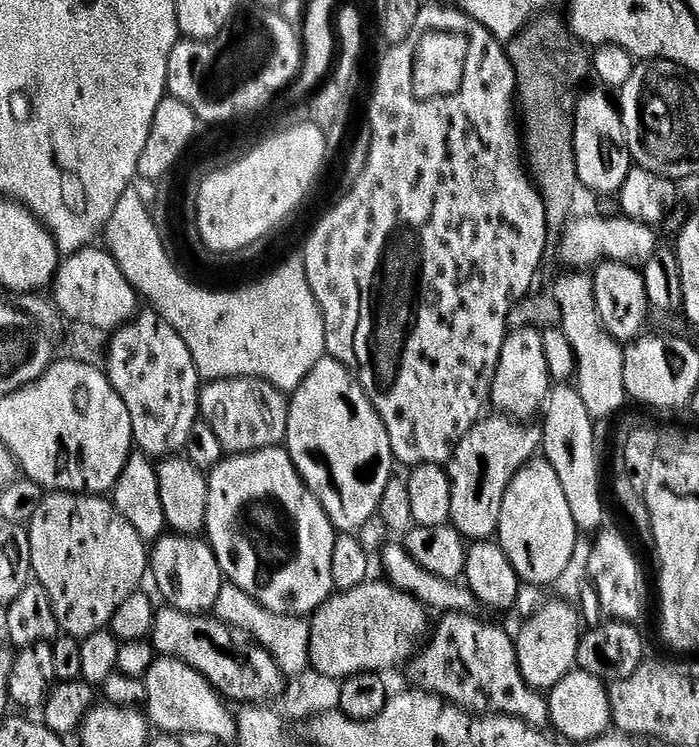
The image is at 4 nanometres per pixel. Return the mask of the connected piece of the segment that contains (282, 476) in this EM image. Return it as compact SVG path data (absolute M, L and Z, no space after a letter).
M283 447L232 454L224 459L228 460L207 473L206 539L218 558L225 581L250 594L250 598L274 614L311 617L318 609L318 600L334 592L332 563L338 530L330 522L318 498L304 485L303 478Z

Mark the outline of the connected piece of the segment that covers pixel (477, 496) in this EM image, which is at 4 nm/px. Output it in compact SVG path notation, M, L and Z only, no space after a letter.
M492 414L492 417L481 419L468 431L456 446L456 452L446 465L450 482L450 524L457 528L460 535L468 542L488 542L497 535L501 525L500 515L506 506L508 488L512 480L520 473L521 468L541 451L544 434L539 427L531 428L531 423L521 422L503 414Z

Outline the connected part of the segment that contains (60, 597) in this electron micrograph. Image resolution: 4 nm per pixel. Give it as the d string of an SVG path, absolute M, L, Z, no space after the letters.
M48 494L37 506L37 512L27 525L30 554L35 579L50 594L60 632L83 638L105 631L114 614L126 598L141 587L150 572L150 548L144 539L122 518L115 504L96 494Z

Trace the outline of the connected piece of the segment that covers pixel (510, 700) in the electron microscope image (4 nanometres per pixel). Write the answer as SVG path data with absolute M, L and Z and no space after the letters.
M450 612L441 615L437 624L435 621L430 632L432 641L428 645L425 643L411 661L412 676L420 683L417 685L423 691L473 714L514 716L525 724L547 725L548 701L522 678L515 639L507 636L498 625L487 624L479 618L476 614Z

